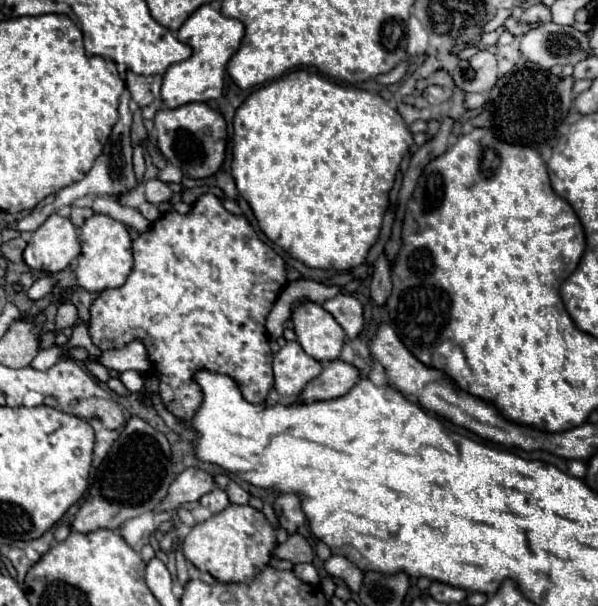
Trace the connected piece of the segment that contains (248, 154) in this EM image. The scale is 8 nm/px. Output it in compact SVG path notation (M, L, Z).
M293 70L261 88L257 88L235 112L233 118L233 162L231 162L231 174L235 178L237 190L239 194L249 202L261 230L265 232L265 236L275 242L277 246L281 246L285 252L289 252L295 260L307 264L309 268L321 268L321 270L337 270L337 272L345 272L345 270L353 270L357 266L361 266L367 260L367 252L369 248L377 242L379 230L381 230L381 220L383 220L383 212L387 208L387 200L389 200L389 190L393 186L395 174L399 170L399 162L401 158L407 154L407 150L413 144L413 136L409 132L409 128L405 126L403 118L399 116L397 110L389 108L387 102L379 96L379 94L371 94L367 90L359 90L359 88L351 88L351 86L341 86L335 84L331 80L327 80L325 76L317 74L317 72L307 72L307 70Z

